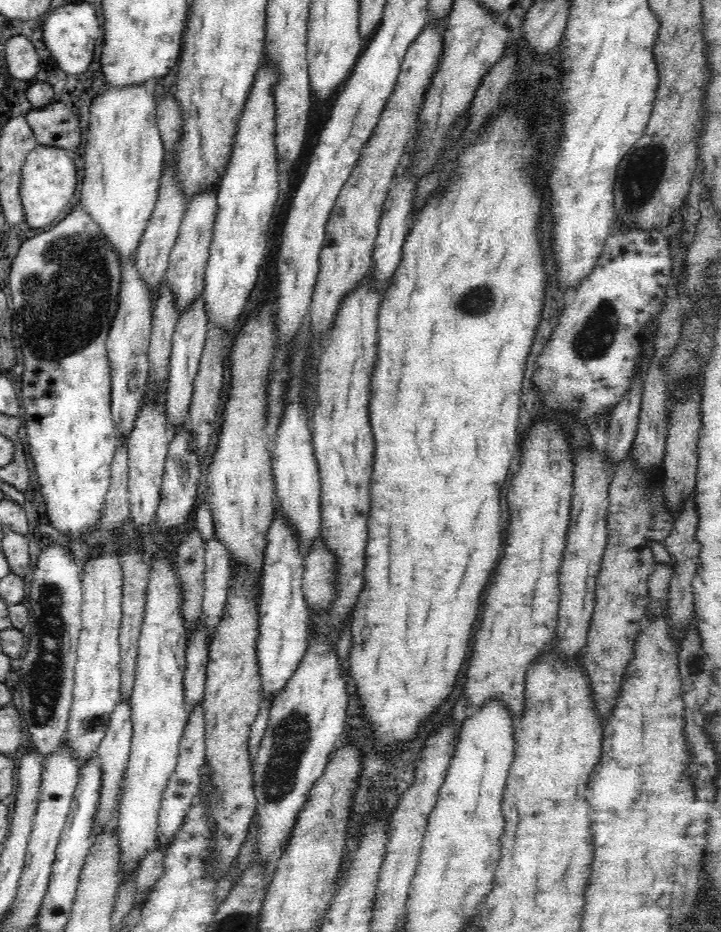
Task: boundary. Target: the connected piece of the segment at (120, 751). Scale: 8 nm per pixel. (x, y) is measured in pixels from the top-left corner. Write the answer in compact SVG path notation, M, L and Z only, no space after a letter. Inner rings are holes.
M120 696L118 704L114 706L113 714L110 714L108 730L106 730L106 734L102 738L98 748L98 762L101 768L101 789L99 790L97 813L93 818L92 832L89 836L89 839L92 840L92 845L93 841L96 840L96 836L102 832L102 828L108 822L112 822L112 814L114 814L114 808L116 808L116 800L120 798L118 794L120 793L127 759L130 756L131 734L131 706L129 705L129 700L125 700L125 698L121 698Z

